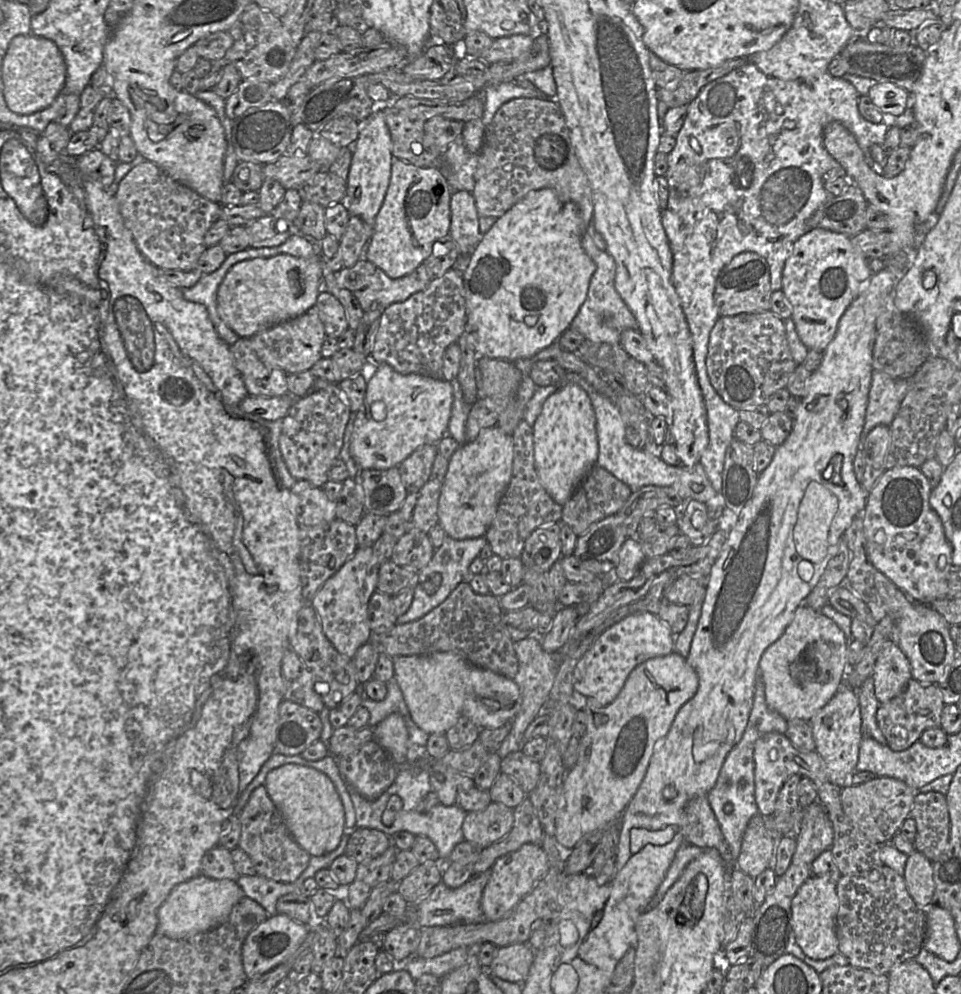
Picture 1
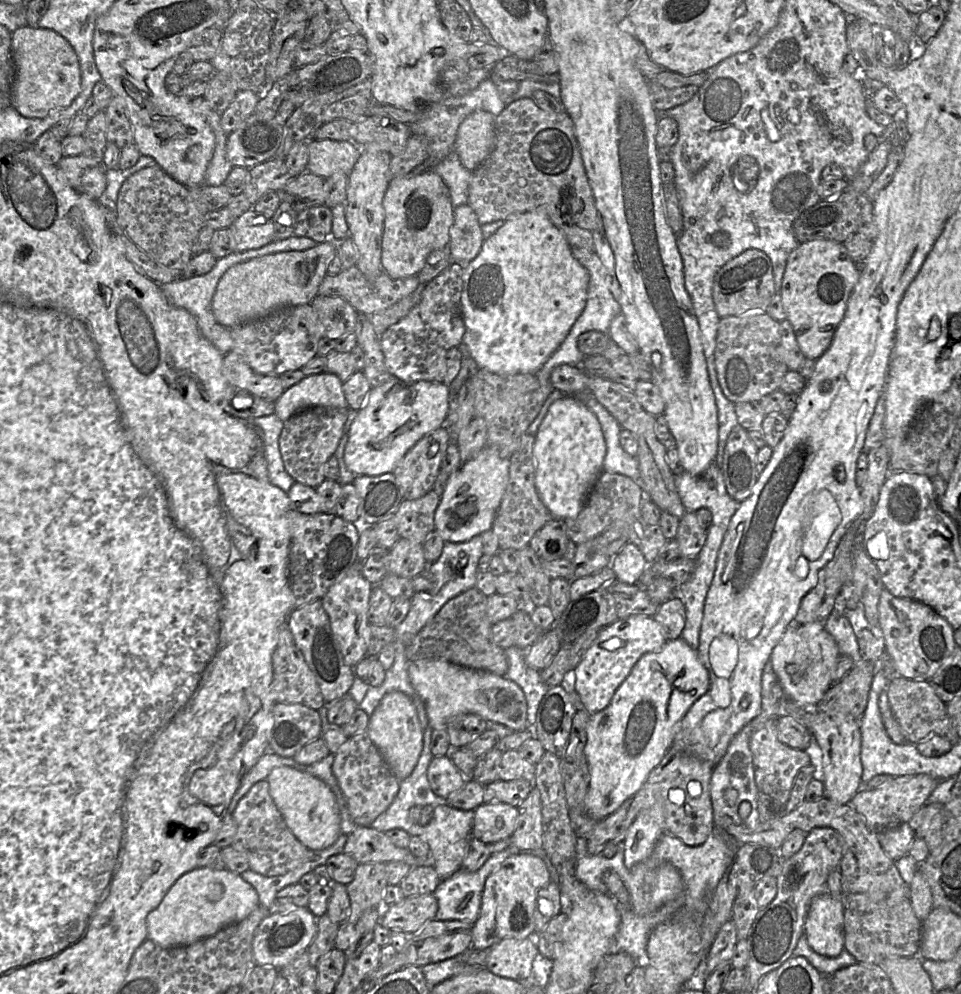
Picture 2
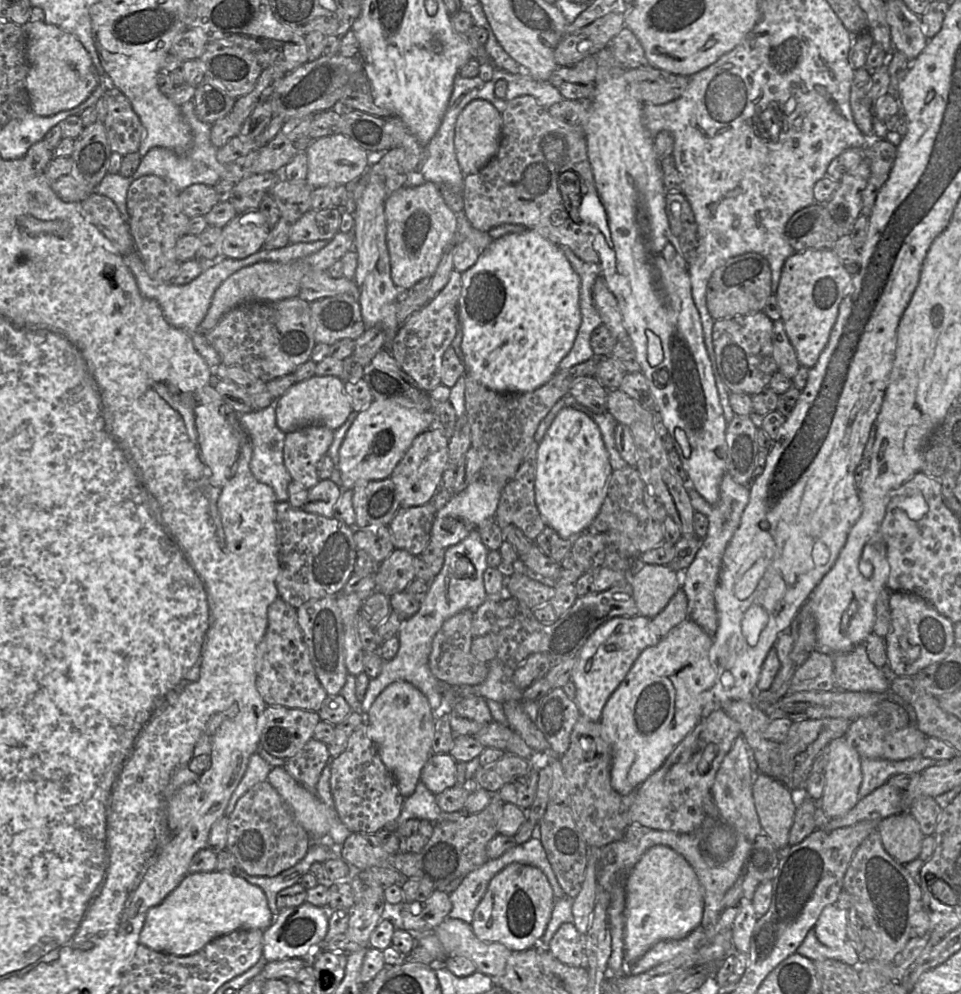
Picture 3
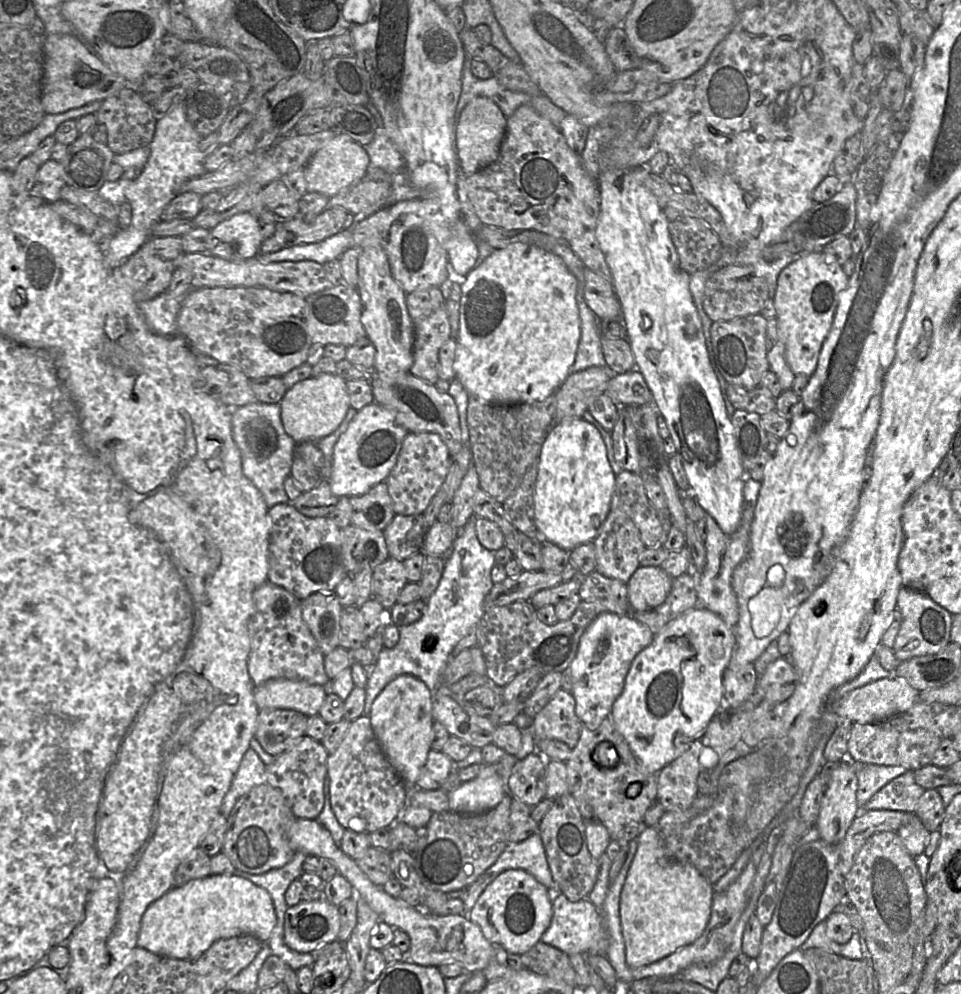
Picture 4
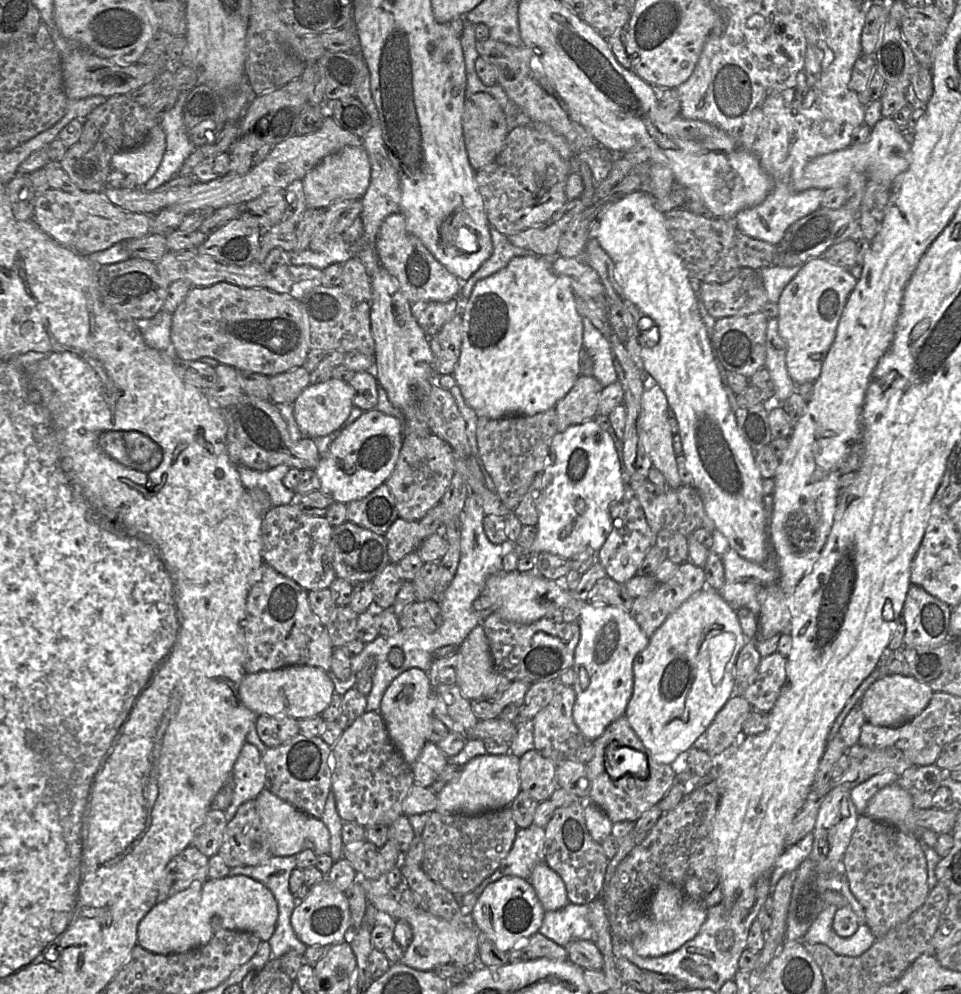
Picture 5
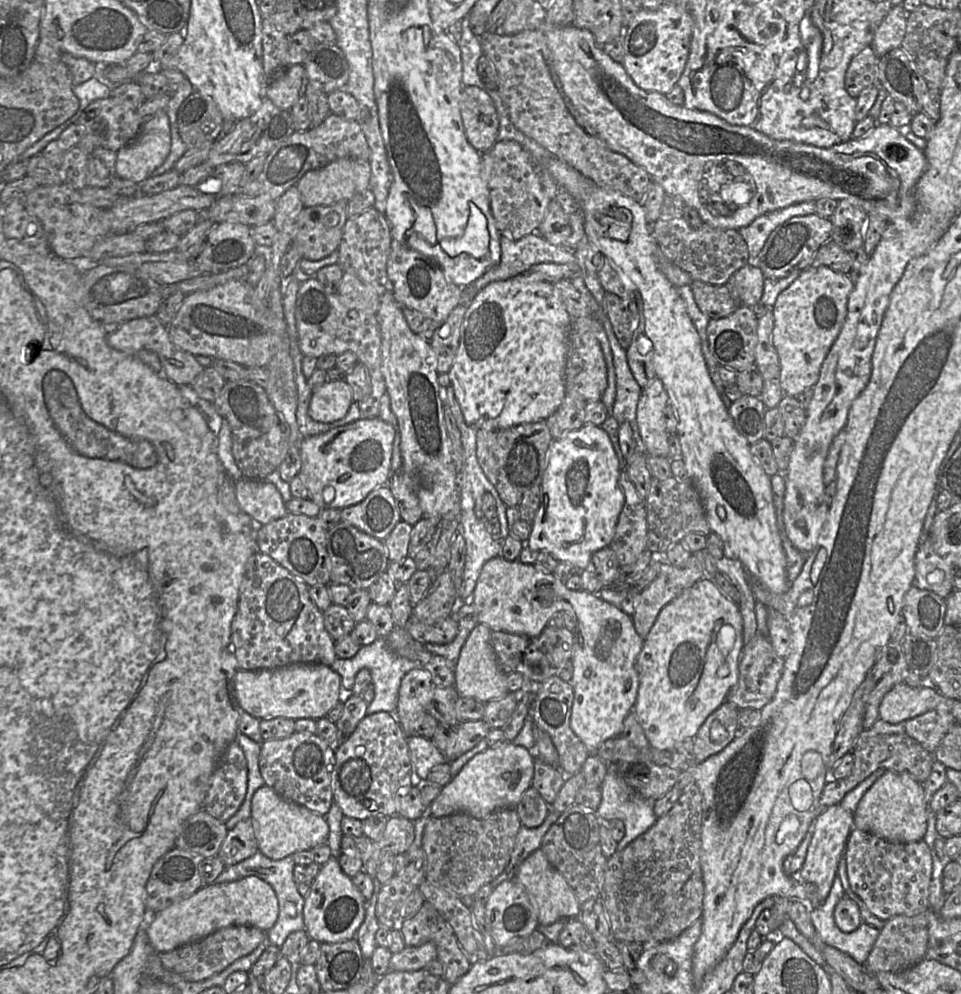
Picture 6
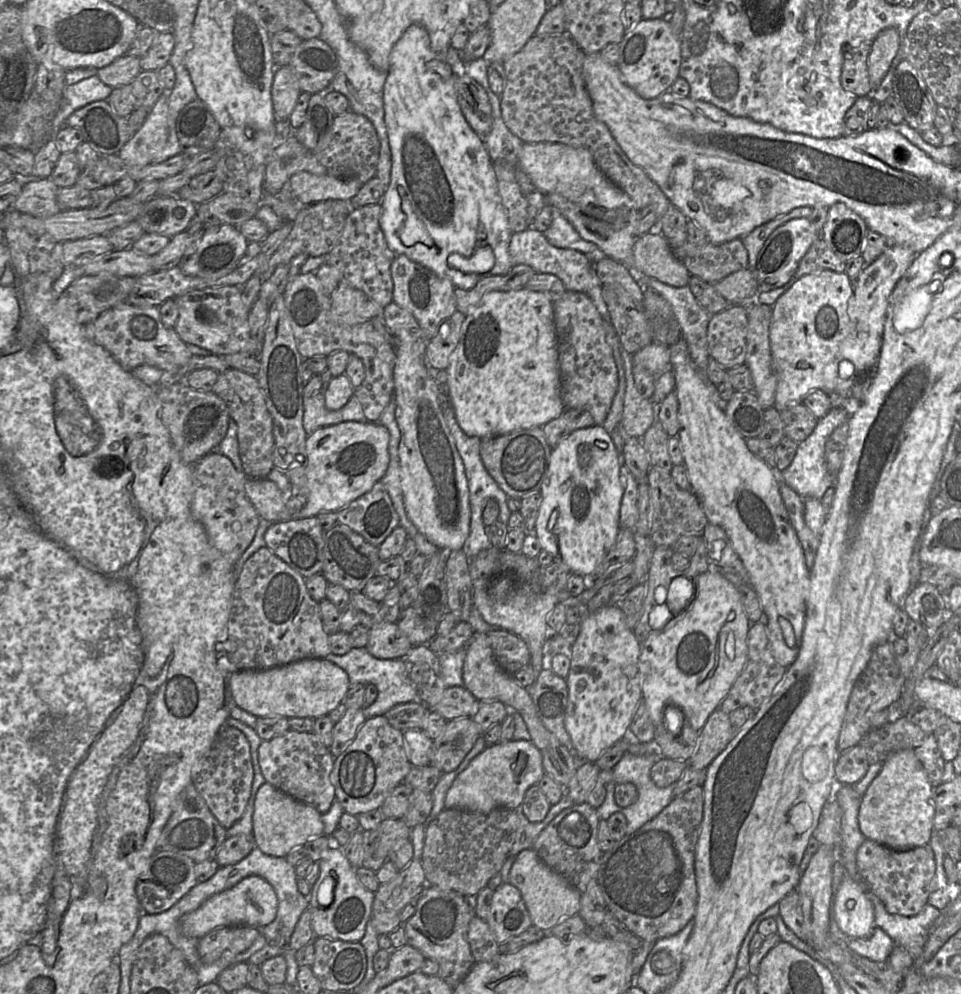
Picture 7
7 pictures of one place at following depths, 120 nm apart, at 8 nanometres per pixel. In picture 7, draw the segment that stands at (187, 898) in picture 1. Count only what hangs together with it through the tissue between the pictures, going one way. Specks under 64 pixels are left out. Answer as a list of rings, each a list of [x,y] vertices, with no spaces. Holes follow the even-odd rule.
[[[251,875],[235,886],[207,899],[199,908],[183,915],[179,921],[183,935],[202,938],[210,931],[224,926],[252,926],[263,928],[277,915],[278,899],[273,886],[264,878]]]

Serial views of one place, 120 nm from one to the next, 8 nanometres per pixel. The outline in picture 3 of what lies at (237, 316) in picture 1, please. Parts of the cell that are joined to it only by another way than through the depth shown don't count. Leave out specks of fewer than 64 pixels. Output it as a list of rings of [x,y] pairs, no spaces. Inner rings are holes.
[[[338,232],[329,243],[318,252],[288,263],[258,262],[241,268],[230,275],[216,289],[208,312],[200,324],[200,331],[206,335],[214,328],[224,314],[245,302],[275,302],[283,299],[298,297],[303,278],[309,274],[326,271],[333,263],[354,247],[354,233]]]

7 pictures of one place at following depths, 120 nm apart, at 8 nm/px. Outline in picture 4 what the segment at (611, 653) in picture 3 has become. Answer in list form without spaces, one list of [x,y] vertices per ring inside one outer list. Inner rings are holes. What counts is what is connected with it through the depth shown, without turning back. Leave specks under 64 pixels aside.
[[[632,613],[599,614],[580,638],[575,658],[568,667],[572,679],[575,713],[583,726],[597,729],[610,716],[612,706],[623,691],[626,675],[635,656],[651,644],[654,634],[637,621]]]

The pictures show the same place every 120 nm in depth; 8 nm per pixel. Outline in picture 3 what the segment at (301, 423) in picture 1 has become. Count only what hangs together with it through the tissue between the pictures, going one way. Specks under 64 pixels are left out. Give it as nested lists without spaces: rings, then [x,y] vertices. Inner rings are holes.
[[[309,425],[287,433],[283,460],[292,481],[311,489],[319,481],[318,463],[327,455],[334,431],[322,425]]]

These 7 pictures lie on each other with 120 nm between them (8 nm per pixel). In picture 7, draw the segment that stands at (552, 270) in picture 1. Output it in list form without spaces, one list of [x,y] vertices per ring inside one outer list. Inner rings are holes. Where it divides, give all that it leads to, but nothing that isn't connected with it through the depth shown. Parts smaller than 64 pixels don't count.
[[[526,287],[486,293],[465,317],[459,343],[446,371],[450,404],[459,426],[469,436],[494,437],[518,429],[543,427],[558,418],[566,407],[559,385],[559,344],[553,301],[544,293]]]

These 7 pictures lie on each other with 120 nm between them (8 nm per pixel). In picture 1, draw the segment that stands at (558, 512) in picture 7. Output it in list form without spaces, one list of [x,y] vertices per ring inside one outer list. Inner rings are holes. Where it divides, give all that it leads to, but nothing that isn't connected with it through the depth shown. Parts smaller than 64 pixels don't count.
[[[567,383],[546,399],[532,429],[535,467],[540,482],[553,500],[564,506],[589,471],[597,465],[596,416],[588,394],[578,384]]]

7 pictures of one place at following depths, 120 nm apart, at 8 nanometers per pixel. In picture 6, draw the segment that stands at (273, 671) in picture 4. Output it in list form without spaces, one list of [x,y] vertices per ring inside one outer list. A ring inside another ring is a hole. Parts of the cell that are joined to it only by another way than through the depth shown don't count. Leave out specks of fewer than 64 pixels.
[[[256,551],[248,561],[237,612],[231,624],[231,648],[238,670],[274,669],[307,663],[331,666],[337,657],[334,645],[335,641],[325,629],[323,612],[310,599],[309,586],[270,556]]]

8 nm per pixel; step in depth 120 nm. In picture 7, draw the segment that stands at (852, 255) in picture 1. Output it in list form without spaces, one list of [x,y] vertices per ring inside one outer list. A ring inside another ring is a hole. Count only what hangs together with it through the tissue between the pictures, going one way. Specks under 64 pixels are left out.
[[[821,270],[796,280],[772,306],[769,329],[769,343],[776,375],[775,402],[773,407],[781,411],[802,403],[803,398],[813,390],[823,391],[823,370],[832,362],[840,344],[855,329],[848,313],[849,300],[854,294],[854,281],[845,273]]]

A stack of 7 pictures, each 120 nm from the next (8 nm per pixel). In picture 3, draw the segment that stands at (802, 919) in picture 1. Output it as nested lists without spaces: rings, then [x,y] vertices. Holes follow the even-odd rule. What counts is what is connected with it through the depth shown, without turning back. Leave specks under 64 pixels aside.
[[[836,905],[826,906],[814,925],[817,939],[825,946],[837,948],[848,939],[846,933],[846,916]]]

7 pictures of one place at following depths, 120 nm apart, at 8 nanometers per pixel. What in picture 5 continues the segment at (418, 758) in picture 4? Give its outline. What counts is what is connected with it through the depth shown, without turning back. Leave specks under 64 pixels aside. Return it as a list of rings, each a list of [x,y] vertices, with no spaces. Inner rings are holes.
[[[409,668],[398,675],[385,690],[379,712],[385,722],[389,737],[406,762],[413,765],[428,741],[430,724],[434,717],[431,686],[427,672]]]

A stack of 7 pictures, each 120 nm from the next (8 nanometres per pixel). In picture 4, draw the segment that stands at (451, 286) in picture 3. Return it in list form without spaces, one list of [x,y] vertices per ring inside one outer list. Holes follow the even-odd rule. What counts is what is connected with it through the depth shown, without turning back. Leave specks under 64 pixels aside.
[[[446,303],[414,325],[413,365],[409,373],[434,385],[439,377],[439,350],[450,337]]]

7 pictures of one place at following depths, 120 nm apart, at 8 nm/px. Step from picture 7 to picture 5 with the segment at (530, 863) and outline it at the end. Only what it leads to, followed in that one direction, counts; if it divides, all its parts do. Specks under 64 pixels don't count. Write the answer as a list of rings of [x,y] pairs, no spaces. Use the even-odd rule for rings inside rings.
[[[543,861],[528,879],[545,911],[560,910],[570,903],[562,878]]]

